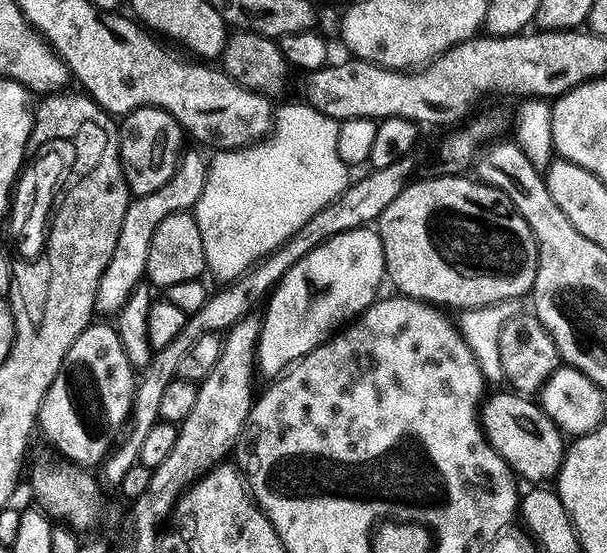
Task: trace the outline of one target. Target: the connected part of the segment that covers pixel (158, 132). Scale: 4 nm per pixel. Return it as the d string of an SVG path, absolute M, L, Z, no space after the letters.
M137 109L121 118L118 131L120 159L124 167L124 179L135 198L154 195L159 189L173 183L179 162L184 156L182 137L182 125L163 109Z

